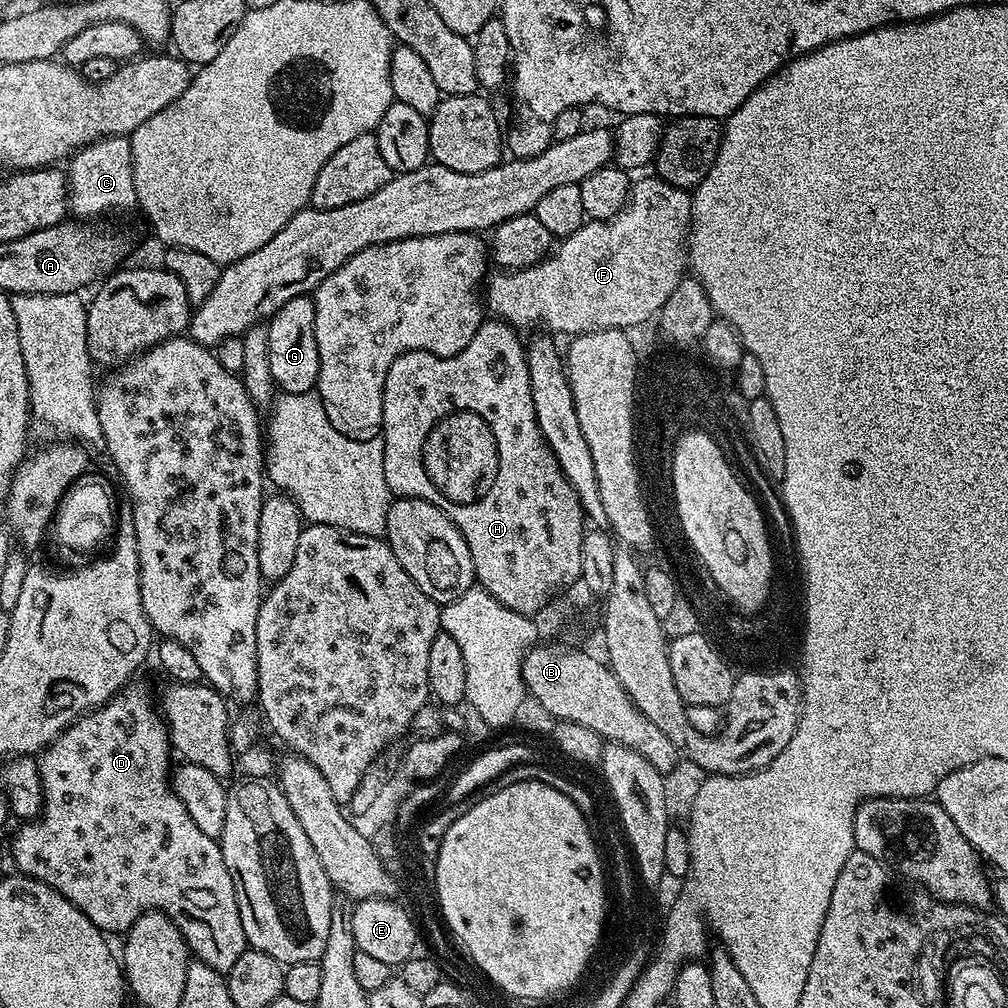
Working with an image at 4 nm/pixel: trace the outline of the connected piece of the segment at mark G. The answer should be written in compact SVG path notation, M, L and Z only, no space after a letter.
M311 295L295 296L283 304L267 321L270 334L270 374L280 392L302 394L316 387L318 370L318 342L316 341L316 302Z

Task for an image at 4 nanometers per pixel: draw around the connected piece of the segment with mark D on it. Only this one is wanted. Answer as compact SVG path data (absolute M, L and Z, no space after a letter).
M132 687L121 688L100 708L93 708L92 711L79 716L53 744L49 744L43 752L39 753L38 763L44 791L44 808L36 819L21 823L19 825L21 828L17 830L16 837L12 840L12 860L16 863L15 871L21 876L29 876L58 890L62 898L74 902L74 906L78 906L78 910L82 910L82 914L86 914L86 918L90 918L90 922L94 922L94 926L98 926L105 934L127 933L128 927L143 912L154 911L166 914L170 922L178 926L182 938L188 943L189 953L195 959L206 962L206 966L226 974L230 966L238 962L245 948L249 947L246 934L242 930L242 918L238 914L238 902L232 875L222 858L222 850L218 841L210 838L210 834L202 834L202 830L198 830L194 818L186 814L186 806L182 806L182 802L176 797L176 791L172 788L170 769L173 767L174 749L168 739L167 723L162 719L154 700L151 700L142 689Z

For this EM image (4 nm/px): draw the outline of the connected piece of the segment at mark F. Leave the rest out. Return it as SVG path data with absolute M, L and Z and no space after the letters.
M655 174L644 176L640 181L631 185L628 193L628 203L624 205L617 216L609 220L588 220L581 228L574 230L574 234L563 237L555 245L553 251L549 252L544 259L539 260L537 264L529 268L517 268L515 270L500 270L497 271L497 276L493 275L487 281L488 293L483 293L482 300L488 308L493 317L504 321L506 324L511 324L516 330L528 328L531 324L536 324L541 320L545 324L547 331L552 334L561 332L565 338L573 336L580 336L584 332L593 332L594 330L606 330L607 328L619 328L621 330L633 330L639 324L644 324L648 319L655 317L662 310L662 306L666 302L666 298L670 298L670 294L674 294L674 286L678 286L680 280L685 279L686 276L686 249L688 246L688 234L692 227L692 197L685 189L678 186L670 186L670 182L661 180Z

